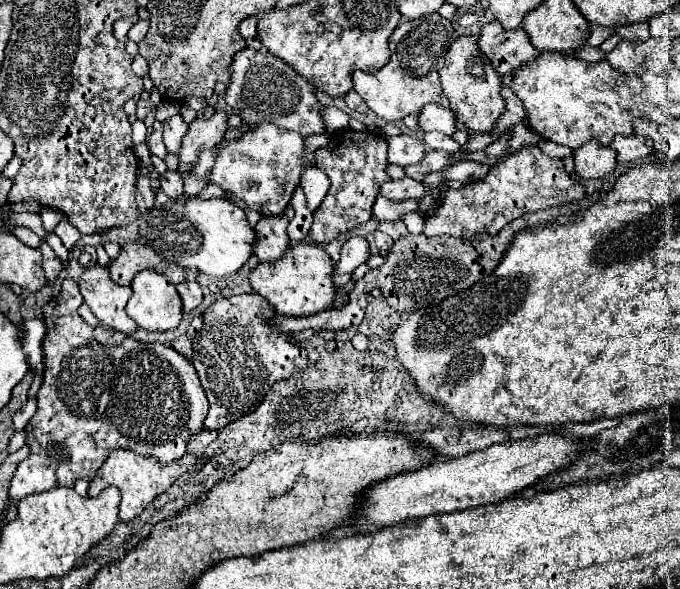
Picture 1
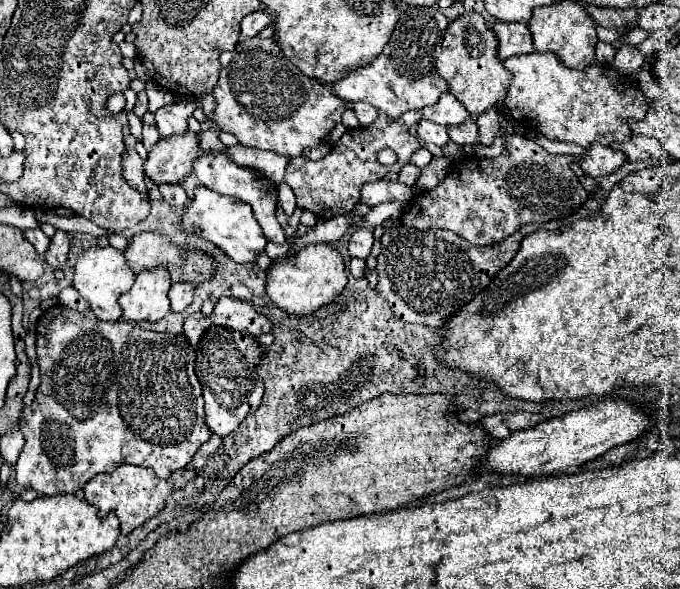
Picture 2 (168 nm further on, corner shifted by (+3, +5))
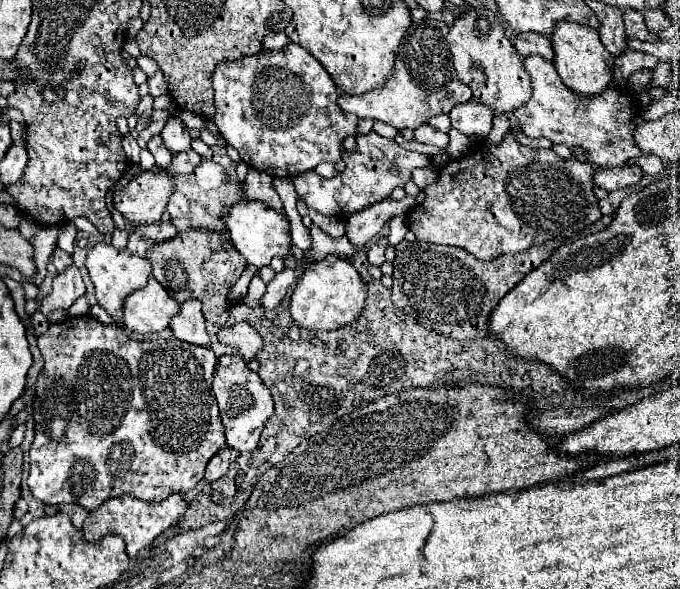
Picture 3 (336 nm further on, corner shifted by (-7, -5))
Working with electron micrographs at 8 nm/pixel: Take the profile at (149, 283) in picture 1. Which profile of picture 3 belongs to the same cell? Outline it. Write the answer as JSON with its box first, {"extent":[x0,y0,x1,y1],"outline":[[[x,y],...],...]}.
{"extent":[124,279,180,333],"outline":[[[154,279],[124,301],[124,325],[132,333],[162,333],[170,327],[170,319],[178,315],[180,303]]]}

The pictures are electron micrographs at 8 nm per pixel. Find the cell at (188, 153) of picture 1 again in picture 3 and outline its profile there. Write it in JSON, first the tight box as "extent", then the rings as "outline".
{"extent":[114,167,176,225],"outline":[[[160,167],[142,171],[124,189],[114,193],[114,207],[130,221],[130,225],[160,223],[166,203],[174,193],[176,177]]]}

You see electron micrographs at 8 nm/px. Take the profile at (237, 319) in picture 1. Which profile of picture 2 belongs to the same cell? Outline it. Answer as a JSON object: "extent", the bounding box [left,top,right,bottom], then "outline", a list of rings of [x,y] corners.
{"extent":[196,329,264,437],"outline":[[[210,329],[196,347],[196,375],[200,379],[202,391],[204,391],[204,401],[206,401],[206,425],[210,427],[212,433],[226,437],[238,425],[246,419],[246,415],[254,413],[260,407],[260,399],[264,393],[264,385],[260,383],[256,375],[256,365],[260,363],[260,357],[264,355],[264,349],[254,345],[254,337],[244,337],[244,333],[230,333],[226,329]]]}

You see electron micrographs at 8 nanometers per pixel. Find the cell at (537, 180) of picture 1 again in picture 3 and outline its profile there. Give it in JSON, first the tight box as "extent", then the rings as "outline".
{"extent":[408,133,602,261],"outline":[[[506,133],[500,145],[474,145],[464,157],[444,165],[438,179],[424,189],[426,201],[408,213],[408,225],[418,241],[462,247],[484,261],[496,259],[504,253],[520,253],[536,243],[540,245],[550,239],[568,239],[602,217],[598,199],[592,193],[592,175],[594,169],[586,161],[566,161],[552,149],[524,147],[512,133]]]}

